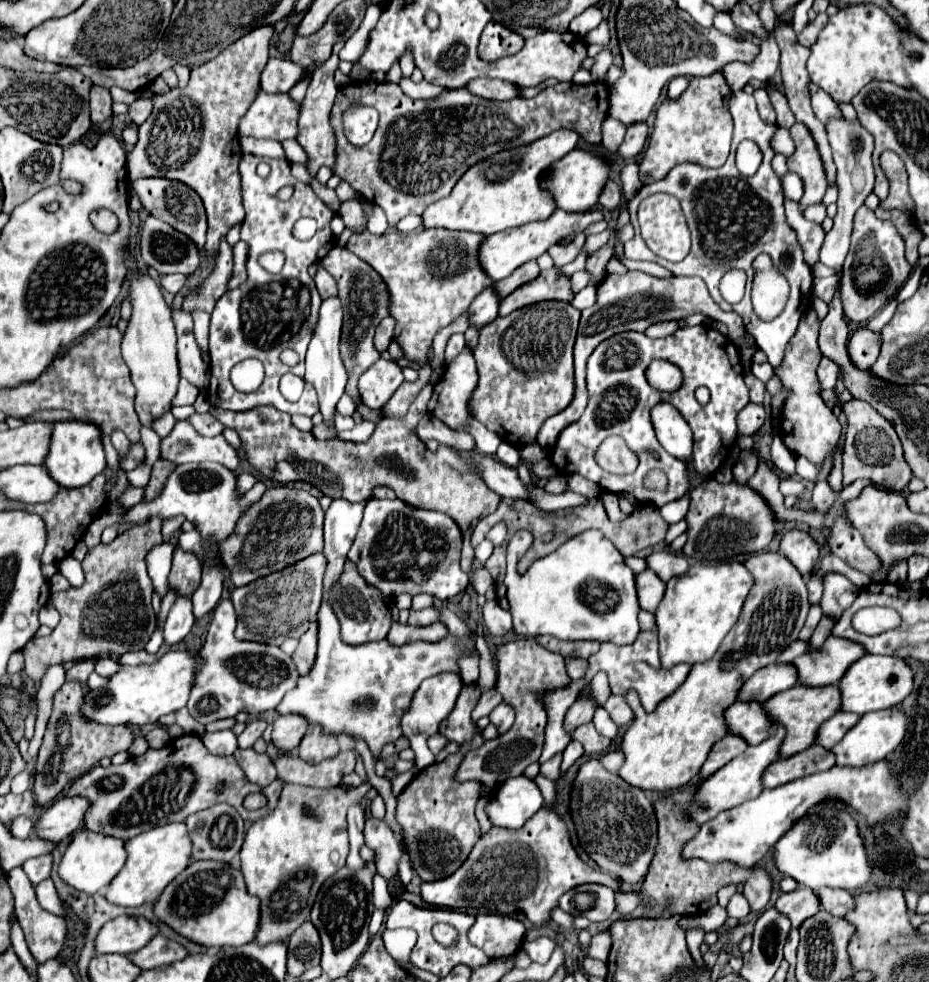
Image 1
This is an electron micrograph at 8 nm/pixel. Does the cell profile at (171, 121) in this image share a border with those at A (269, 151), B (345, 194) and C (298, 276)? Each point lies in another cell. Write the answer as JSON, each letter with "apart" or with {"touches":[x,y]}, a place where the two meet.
{"A":{"touches":[240,146]},"B":"apart","C":{"touches":[241,188]}}

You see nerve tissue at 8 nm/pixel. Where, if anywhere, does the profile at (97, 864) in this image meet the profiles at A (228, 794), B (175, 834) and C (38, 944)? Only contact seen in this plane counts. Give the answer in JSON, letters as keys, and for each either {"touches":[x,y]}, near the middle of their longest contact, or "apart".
{"A":{"touches":[105,834]},"B":{"touches":[120,868]},"C":"apart"}

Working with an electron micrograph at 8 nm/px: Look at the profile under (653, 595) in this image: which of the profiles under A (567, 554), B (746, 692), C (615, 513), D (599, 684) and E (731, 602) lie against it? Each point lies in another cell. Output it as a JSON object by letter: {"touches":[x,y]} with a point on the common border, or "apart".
{"A":{"touches":[636,592]},"B":"apart","C":"apart","D":"apart","E":{"touches":[662,598]}}

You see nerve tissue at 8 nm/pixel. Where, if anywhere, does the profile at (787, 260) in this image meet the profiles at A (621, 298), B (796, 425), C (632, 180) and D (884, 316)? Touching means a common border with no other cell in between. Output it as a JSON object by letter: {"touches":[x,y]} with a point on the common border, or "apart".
{"A":{"touches":[713,299]},"B":{"touches":[791,337]},"C":{"touches":[636,194]},"D":"apart"}

